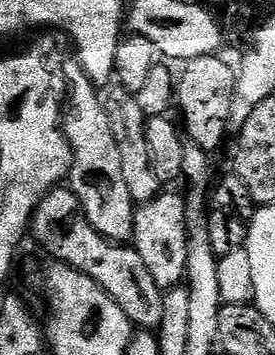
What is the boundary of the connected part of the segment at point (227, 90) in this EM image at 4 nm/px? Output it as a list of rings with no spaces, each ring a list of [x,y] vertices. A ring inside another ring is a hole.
[[[214,55],[186,61],[182,69],[185,70],[179,73],[175,81],[175,105],[178,110],[181,108],[184,136],[200,149],[214,151],[220,147],[229,129],[231,99],[237,82],[234,66],[229,66],[221,55]]]

